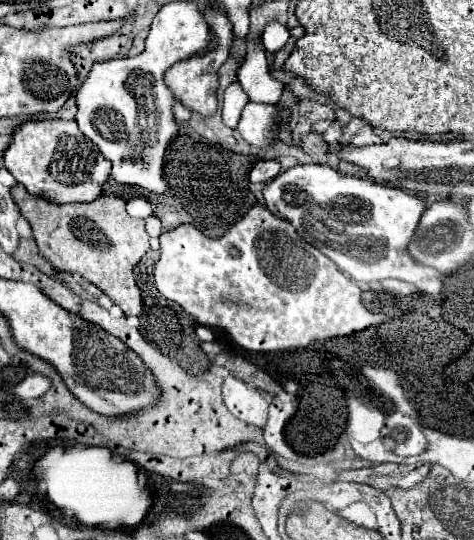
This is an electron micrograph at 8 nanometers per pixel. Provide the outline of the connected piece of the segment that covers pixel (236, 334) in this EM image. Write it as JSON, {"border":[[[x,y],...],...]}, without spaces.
{"border":[[[253,207],[223,237],[209,239],[193,225],[179,225],[163,233],[161,257],[155,265],[155,285],[161,295],[179,303],[201,325],[225,329],[231,339],[247,351],[291,351],[303,349],[315,341],[357,333],[361,321],[369,315],[361,295],[363,291],[347,279],[335,263],[305,243],[293,225],[275,217],[265,207]]]}

